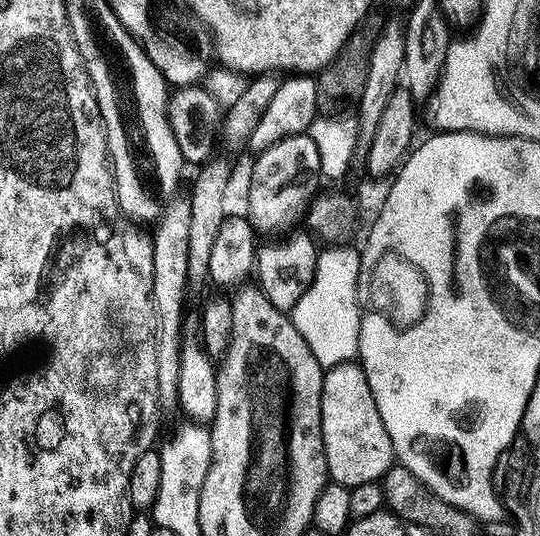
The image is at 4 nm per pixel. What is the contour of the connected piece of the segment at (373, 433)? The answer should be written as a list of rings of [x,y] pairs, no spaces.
[[[358,361],[342,362],[324,373],[321,388],[321,432],[331,482],[348,488],[357,484],[379,482],[396,461],[389,432],[385,432],[385,424],[381,424],[381,412],[377,412],[377,400],[373,400],[373,392],[369,392],[369,380]]]

